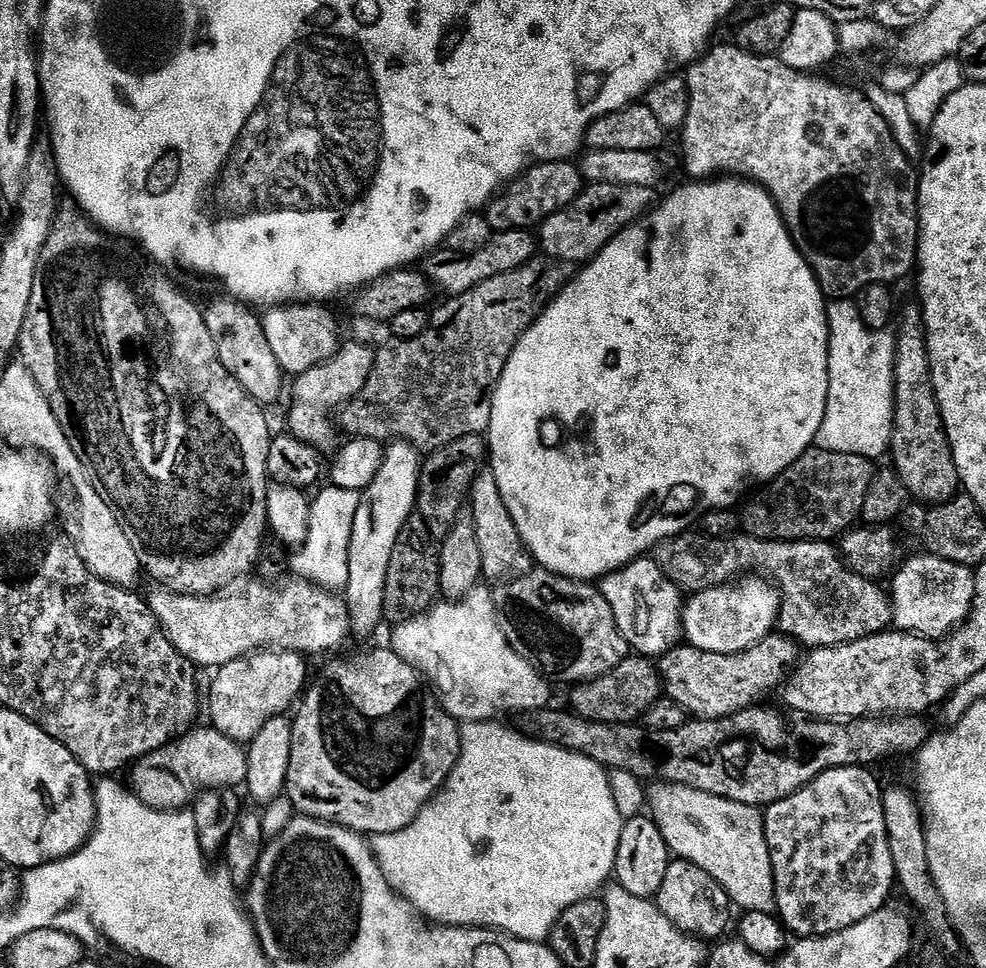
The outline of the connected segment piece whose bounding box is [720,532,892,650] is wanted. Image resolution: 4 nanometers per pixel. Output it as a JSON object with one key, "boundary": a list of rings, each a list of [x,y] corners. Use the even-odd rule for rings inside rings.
{"boundary":[[[736,532],[723,537],[720,544],[732,544],[736,552],[744,552],[749,560],[744,567],[750,570],[767,570],[767,577],[777,582],[782,593],[782,605],[778,628],[783,635],[796,640],[807,649],[832,647],[887,631],[892,624],[892,606],[889,593],[879,587],[875,579],[860,576],[849,568],[841,557],[839,547],[833,541],[824,540],[764,540],[745,532]]]}

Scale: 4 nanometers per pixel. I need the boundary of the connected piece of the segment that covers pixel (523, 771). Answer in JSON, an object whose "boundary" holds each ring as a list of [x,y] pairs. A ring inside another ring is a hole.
{"boundary":[[[465,723],[460,729],[460,759],[452,769],[450,785],[452,789],[445,794],[444,808],[440,808],[432,816],[432,825],[421,836],[416,836],[412,844],[400,844],[396,852],[400,857],[396,864],[406,871],[412,872],[405,878],[404,884],[420,896],[424,904],[432,907],[432,920],[441,925],[456,925],[466,928],[491,928],[497,932],[506,932],[519,940],[535,940],[544,942],[552,935],[552,930],[559,922],[560,916],[568,907],[582,902],[588,897],[595,897],[605,885],[613,879],[616,871],[615,860],[618,858],[619,838],[623,832],[625,820],[619,816],[615,806],[611,788],[613,781],[608,780],[609,773],[603,764],[591,760],[581,752],[563,747],[555,742],[543,739],[531,740],[512,728],[499,728],[499,723]]]}

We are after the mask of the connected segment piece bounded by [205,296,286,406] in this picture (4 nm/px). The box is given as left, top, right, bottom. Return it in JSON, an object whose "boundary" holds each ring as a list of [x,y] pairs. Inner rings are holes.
{"boundary":[[[226,296],[226,299],[216,300],[209,309],[207,308],[205,320],[210,336],[214,338],[222,366],[225,366],[230,374],[234,374],[236,381],[251,394],[256,403],[269,406],[268,404],[274,403],[279,398],[286,378],[283,368],[270,349],[263,321],[253,312],[255,311],[245,303]]]}

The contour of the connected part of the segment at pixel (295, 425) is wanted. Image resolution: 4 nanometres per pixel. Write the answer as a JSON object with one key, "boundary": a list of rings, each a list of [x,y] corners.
{"boundary":[[[343,341],[339,353],[328,361],[306,370],[295,377],[292,386],[292,400],[288,412],[289,435],[303,444],[314,447],[322,454],[335,453],[342,444],[336,419],[338,409],[355,398],[369,381],[370,372],[376,361],[375,347],[360,342]]]}

